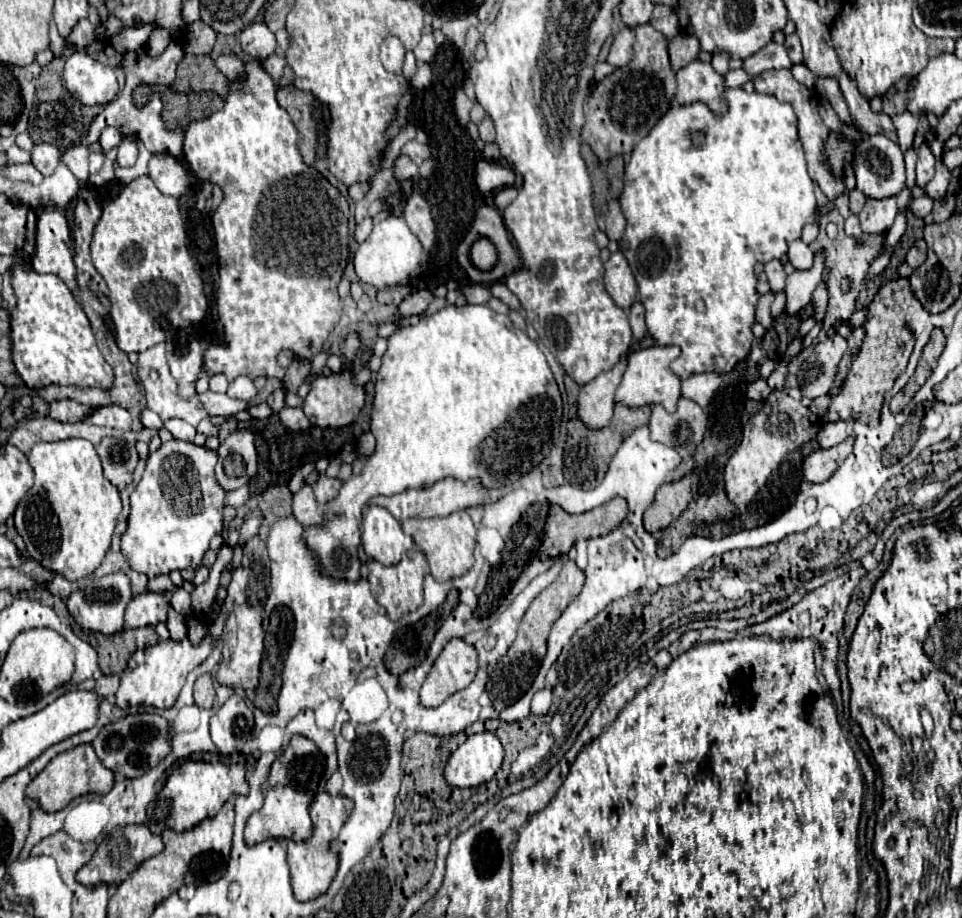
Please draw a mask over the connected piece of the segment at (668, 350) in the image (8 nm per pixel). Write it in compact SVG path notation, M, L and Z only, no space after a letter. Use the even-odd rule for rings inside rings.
M650 346L634 350L628 356L628 366L622 376L622 382L616 390L616 402L638 408L644 404L662 404L668 412L676 412L680 398L680 378L670 370L670 362L680 354L676 346Z

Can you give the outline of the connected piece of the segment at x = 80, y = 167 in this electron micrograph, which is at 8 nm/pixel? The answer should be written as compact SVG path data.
M72 146L62 154L62 162L74 172L76 178L86 178L88 176L88 154L90 154L90 148Z

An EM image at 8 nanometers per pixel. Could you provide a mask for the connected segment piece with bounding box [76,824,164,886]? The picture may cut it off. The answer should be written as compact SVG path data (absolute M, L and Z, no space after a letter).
M128 824L128 826L116 826L112 832L104 836L98 850L94 852L94 858L82 866L76 874L76 880L84 886L90 884L120 884L126 880L126 876L140 866L146 858L152 858L164 850L164 842L160 836L152 834L146 824Z

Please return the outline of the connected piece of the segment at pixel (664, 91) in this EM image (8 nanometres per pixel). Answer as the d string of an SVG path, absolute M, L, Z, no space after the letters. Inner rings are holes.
M650 24L634 28L634 58L626 68L614 70L592 90L586 106L586 126L582 140L592 146L596 156L606 162L616 154L630 154L632 148L666 114L676 92L676 74L668 58L668 40Z

